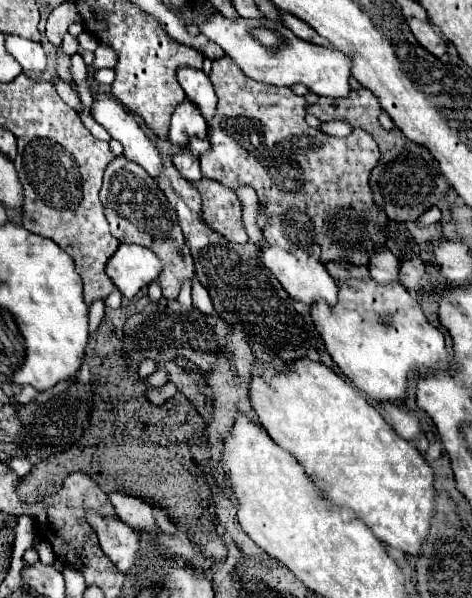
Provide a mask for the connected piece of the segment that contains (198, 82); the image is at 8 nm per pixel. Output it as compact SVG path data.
M182 65L182 67L178 67L176 77L178 77L178 83L182 85L182 89L186 91L188 99L194 101L200 107L202 115L210 121L214 115L214 107L216 107L216 95L214 95L214 87L212 87L208 75L200 69Z

